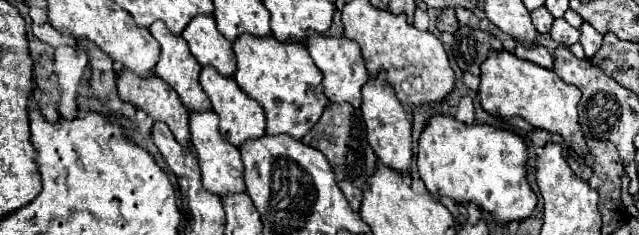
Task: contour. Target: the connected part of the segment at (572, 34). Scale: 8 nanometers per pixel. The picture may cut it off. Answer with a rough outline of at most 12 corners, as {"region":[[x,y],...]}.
{"region":[[557,18],[549,34],[557,44],[579,42],[579,30]]}

